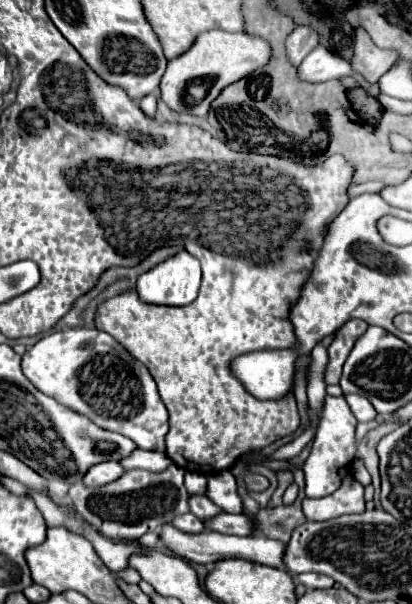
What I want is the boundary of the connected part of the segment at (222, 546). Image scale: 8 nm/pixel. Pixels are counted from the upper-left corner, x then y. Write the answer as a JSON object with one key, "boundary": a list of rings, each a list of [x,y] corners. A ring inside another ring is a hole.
{"boundary":[[[167,524],[163,526],[161,534],[159,534],[161,542],[177,556],[197,562],[197,564],[209,564],[209,562],[219,562],[225,558],[243,558],[249,562],[257,562],[257,564],[265,564],[265,566],[275,566],[275,568],[285,568],[283,566],[283,552],[285,552],[285,544],[279,540],[271,540],[265,538],[261,534],[253,534],[253,536],[227,536],[227,534],[219,534],[219,532],[199,532],[199,534],[183,534],[181,530],[175,530],[175,526]]]}

